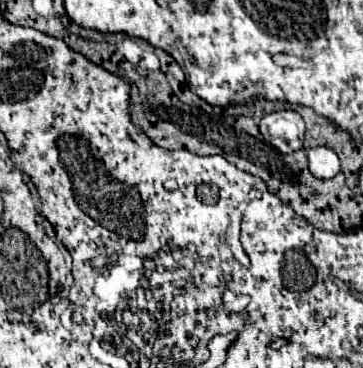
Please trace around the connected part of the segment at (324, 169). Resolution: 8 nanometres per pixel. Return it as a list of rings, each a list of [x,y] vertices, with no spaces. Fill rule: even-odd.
[[[326,146],[314,147],[308,151],[308,169],[318,179],[332,179],[338,173],[340,161],[336,153]]]

